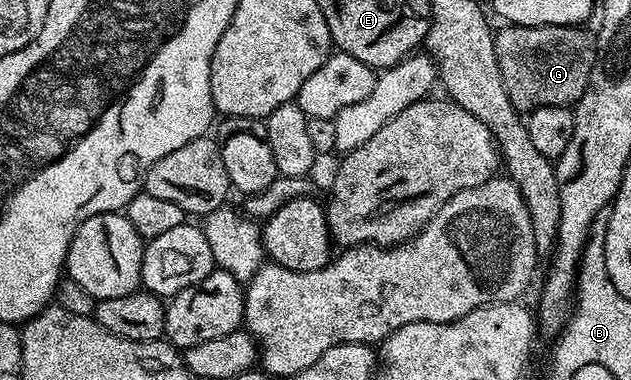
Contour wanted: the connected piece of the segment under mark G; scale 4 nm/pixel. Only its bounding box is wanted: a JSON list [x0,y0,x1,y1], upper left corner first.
[495,25,599,115]

